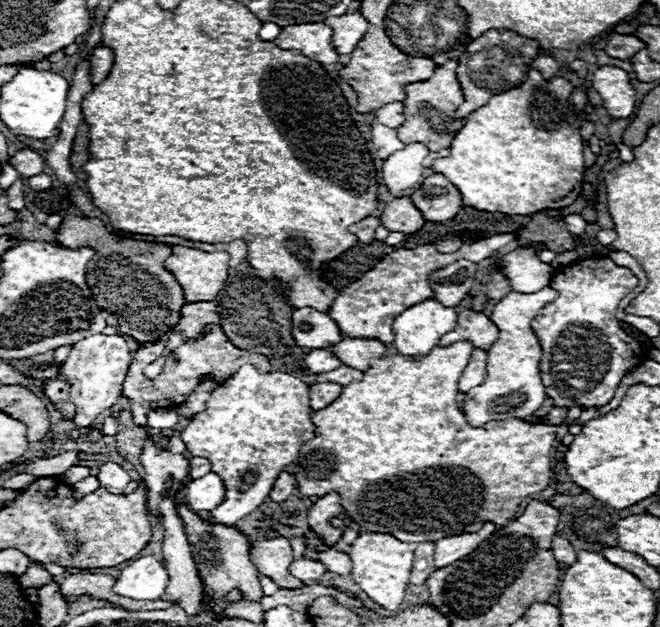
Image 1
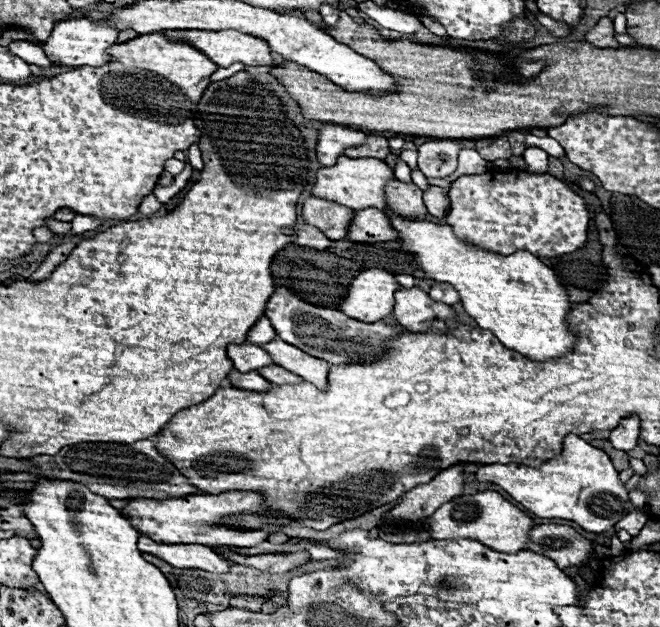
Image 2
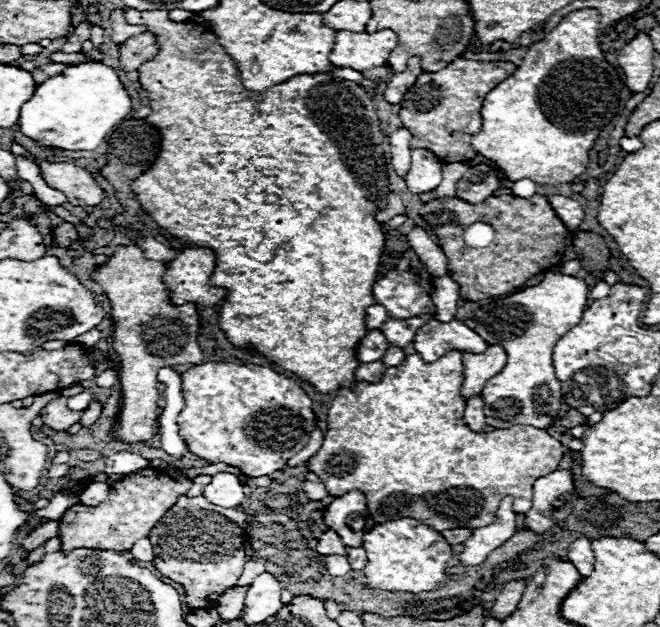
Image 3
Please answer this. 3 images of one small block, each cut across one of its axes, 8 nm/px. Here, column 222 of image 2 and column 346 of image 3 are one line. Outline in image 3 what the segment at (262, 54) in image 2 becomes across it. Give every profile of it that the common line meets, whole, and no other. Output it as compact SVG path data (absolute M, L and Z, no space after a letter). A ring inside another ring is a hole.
M338 30L334 48L330 52L330 62L334 66L364 72L368 68L384 66L396 44L398 36L390 30L380 30L374 34Z

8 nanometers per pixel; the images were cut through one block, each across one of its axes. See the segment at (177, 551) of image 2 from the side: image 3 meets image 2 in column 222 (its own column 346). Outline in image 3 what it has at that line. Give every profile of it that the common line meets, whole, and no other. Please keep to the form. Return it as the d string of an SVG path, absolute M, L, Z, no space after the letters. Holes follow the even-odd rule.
M326 556L324 566L326 566L330 576L344 576L344 574L348 574L352 570L346 556Z

